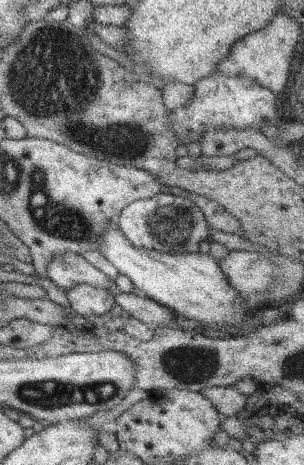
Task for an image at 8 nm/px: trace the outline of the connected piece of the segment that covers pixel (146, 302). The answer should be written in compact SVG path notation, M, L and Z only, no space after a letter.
M120 292L115 296L117 310L145 322L153 327L172 327L177 324L178 318L168 307L146 296Z

